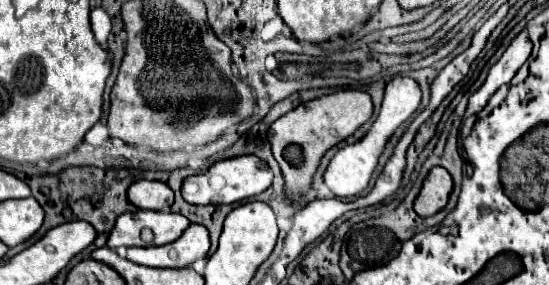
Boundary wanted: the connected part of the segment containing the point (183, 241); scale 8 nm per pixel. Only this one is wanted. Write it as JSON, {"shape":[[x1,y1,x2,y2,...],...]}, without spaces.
{"shape":[[190,224,186,232,164,246,148,246,148,248,128,248,128,260,152,266,152,268,186,268,198,258,206,258,210,250,208,230,204,226]]}

